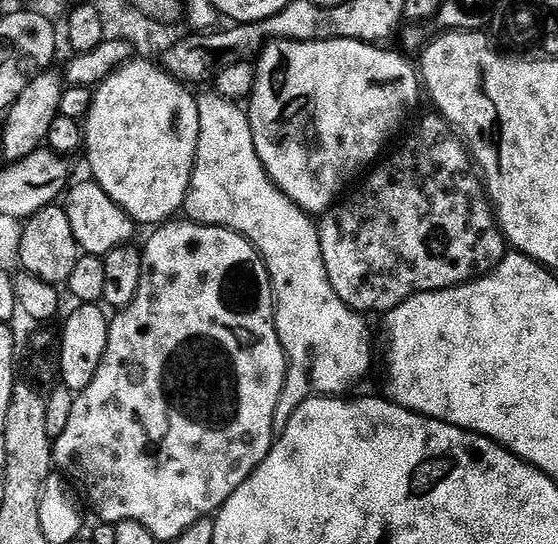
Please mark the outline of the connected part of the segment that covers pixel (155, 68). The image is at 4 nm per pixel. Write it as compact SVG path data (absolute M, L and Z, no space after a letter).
M142 57L136 58L135 61L128 62L127 60L97 84L93 90L94 98L90 101L90 114L87 115L86 121L84 120L84 150L86 149L86 157L90 160L90 169L94 172L91 173L93 180L97 181L99 187L119 205L125 214L127 212L136 220L143 221L148 225L147 227L154 227L171 220L183 208L186 192L190 187L190 177L193 175L194 160L197 157L198 113L195 94L190 94L185 88L188 89L181 80L167 72L161 64L153 65L152 62L145 61Z

